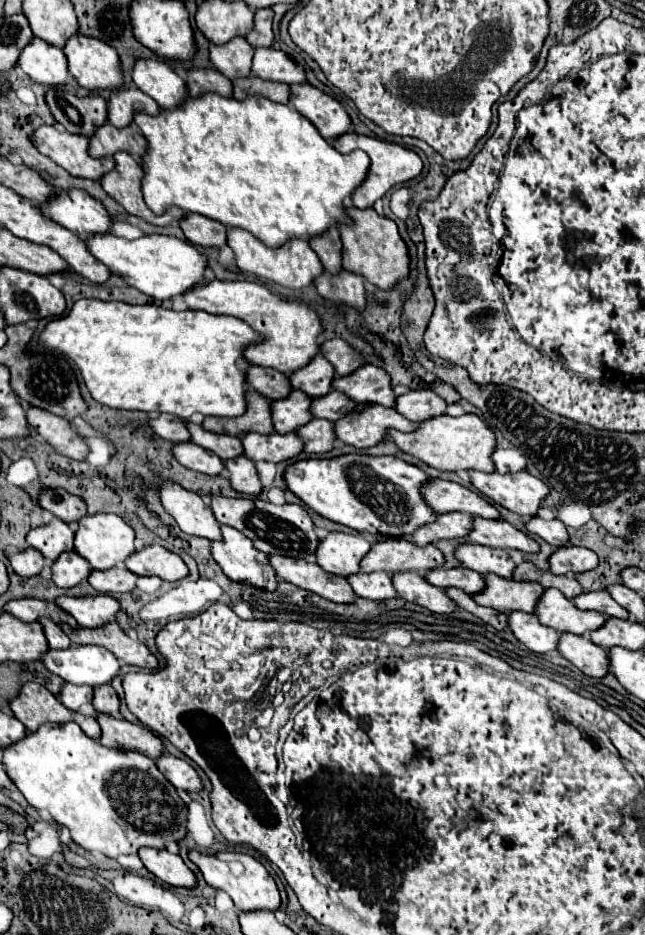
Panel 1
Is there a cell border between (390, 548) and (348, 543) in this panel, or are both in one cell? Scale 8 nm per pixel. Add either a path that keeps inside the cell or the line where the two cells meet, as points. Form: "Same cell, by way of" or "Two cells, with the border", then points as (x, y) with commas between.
Two cells, with the border (361, 571), (360, 562), (362, 561), (362, 558), (364, 558), (364, 556), (368, 554), (368, 552), (372, 549), (373, 543)

